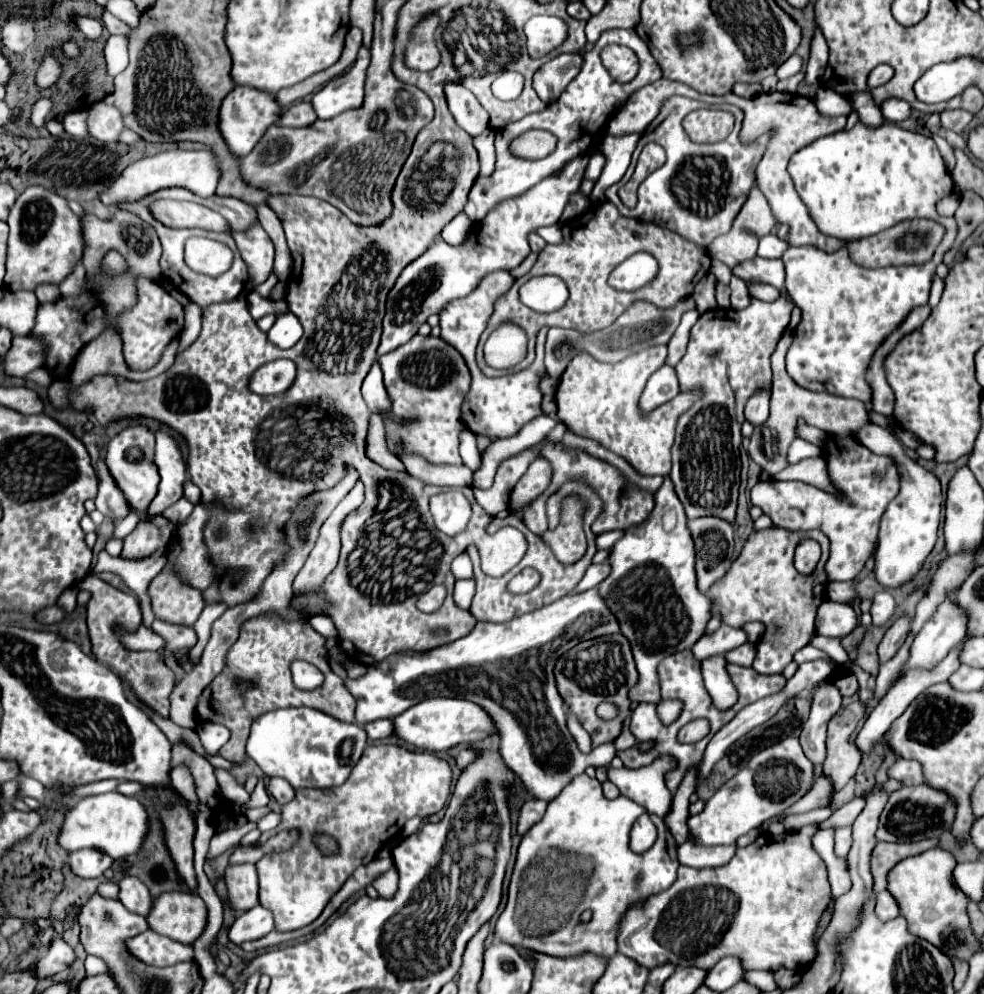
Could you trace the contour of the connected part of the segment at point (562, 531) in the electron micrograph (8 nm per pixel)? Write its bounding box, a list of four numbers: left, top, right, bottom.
[542,497,587,563]

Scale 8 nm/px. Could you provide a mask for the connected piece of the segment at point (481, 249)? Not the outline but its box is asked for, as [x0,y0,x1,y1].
[378,155,588,355]

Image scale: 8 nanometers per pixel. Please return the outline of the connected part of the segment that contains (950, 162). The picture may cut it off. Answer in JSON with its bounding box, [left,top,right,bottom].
[932,135,954,169]

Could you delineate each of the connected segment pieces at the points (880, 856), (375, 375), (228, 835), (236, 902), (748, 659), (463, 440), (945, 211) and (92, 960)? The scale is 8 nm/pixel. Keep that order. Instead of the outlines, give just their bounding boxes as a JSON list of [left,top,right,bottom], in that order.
[[870,839,938,893],[362,363,406,423],[207,821,257,860],[226,863,258,907],[724,643,756,667],[460,429,480,471],[938,193,960,215],[84,955,108,976]]

